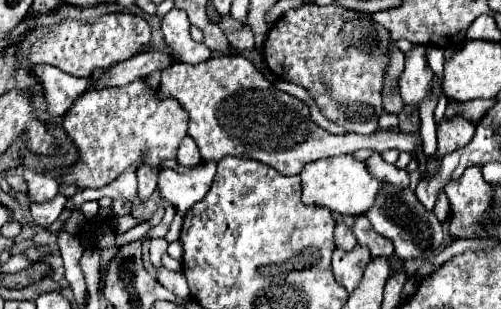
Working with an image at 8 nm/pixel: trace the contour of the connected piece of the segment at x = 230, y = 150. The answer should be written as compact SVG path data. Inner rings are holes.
M242 55L212 57L204 63L174 63L162 71L160 97L174 97L190 113L188 135L196 141L202 159L220 161L228 155L262 161L280 171L280 175L296 175L308 161L332 157L340 153L354 153L358 149L386 149L416 151L422 147L418 131L390 131L378 129L370 135L344 133L332 135L310 119L310 107L276 89L264 75Z

